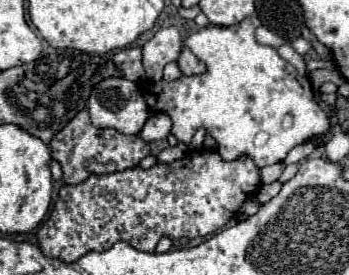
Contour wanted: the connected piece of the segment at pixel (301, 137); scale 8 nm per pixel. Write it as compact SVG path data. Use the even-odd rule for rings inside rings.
M248 16L236 26L208 26L190 34L184 46L200 56L208 70L200 76L182 76L174 82L144 82L140 88L152 110L172 118L172 134L180 142L190 144L194 130L204 128L218 142L222 160L230 162L248 156L256 168L264 168L284 162L292 148L326 134L330 122L296 68L280 58L276 48L256 40L254 32L258 26L260 20Z

